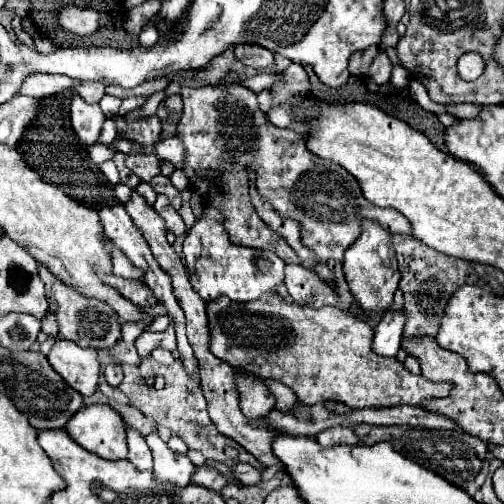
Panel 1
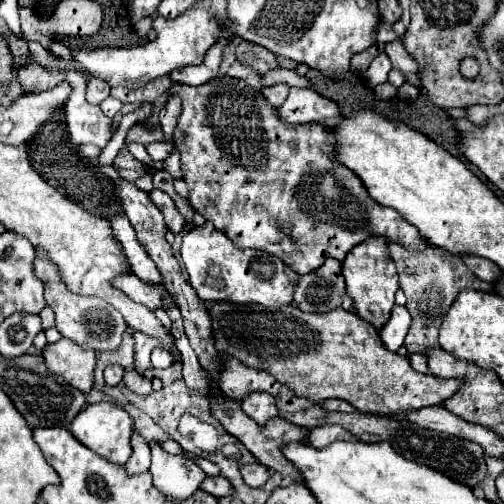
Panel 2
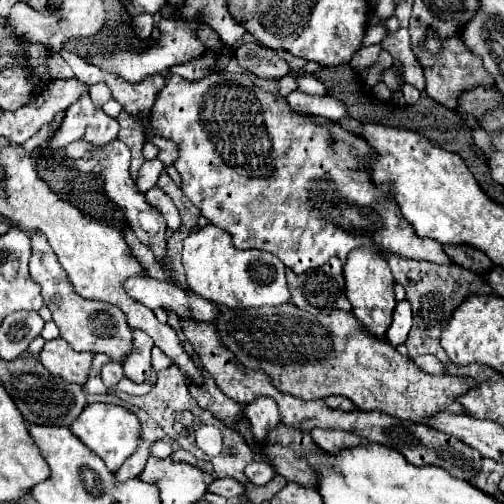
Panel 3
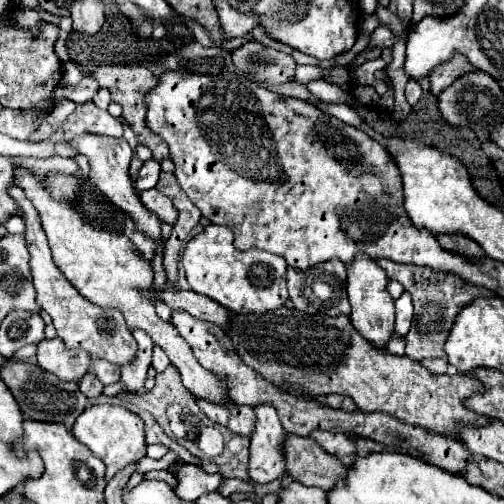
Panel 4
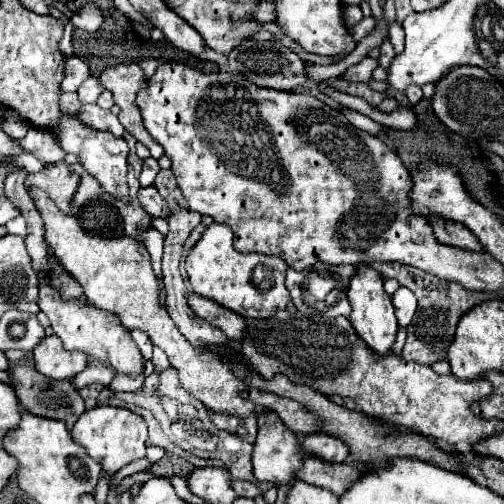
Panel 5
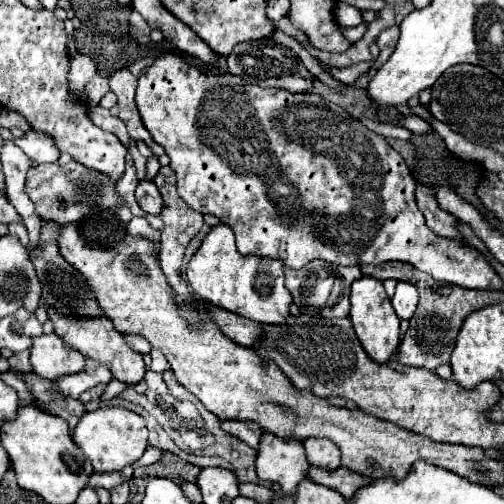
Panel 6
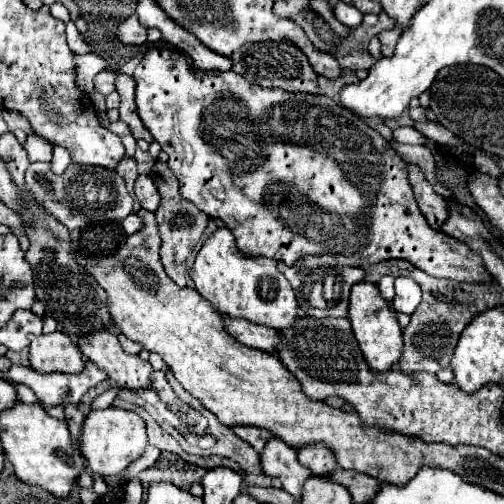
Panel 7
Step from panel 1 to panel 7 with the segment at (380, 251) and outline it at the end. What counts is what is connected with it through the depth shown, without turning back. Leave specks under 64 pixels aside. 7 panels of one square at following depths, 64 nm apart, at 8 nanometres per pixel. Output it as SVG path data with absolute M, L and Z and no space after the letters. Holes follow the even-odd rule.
M362 280L360 284L352 286L348 318L352 322L352 330L354 330L354 336L360 344L360 350L362 350L368 366L374 368L374 372L384 372L400 360L402 348L404 348L400 324L398 324L396 314L392 312L390 302L382 298L382 294L374 282Z

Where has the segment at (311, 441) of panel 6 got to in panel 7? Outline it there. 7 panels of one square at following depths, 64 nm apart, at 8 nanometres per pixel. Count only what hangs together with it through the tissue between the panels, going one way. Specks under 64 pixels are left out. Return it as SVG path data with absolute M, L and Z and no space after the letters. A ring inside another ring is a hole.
M306 444L298 448L300 464L308 466L314 474L330 474L336 468L334 454L326 444Z

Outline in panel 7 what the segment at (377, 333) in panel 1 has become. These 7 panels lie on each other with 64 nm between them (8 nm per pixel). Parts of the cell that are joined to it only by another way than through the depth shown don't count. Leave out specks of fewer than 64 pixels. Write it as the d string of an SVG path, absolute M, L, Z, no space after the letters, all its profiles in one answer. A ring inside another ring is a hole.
M396 278L396 296L392 300L392 308L402 314L412 314L420 304L422 292L420 286L410 278Z

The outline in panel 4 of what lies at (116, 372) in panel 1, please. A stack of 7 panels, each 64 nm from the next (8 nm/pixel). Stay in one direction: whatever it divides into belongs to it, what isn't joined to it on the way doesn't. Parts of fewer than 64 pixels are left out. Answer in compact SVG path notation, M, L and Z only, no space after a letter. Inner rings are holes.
M94 358L92 364L90 364L90 370L100 378L100 382L106 386L106 384L114 384L120 380L120 368L108 360L100 360L100 358Z

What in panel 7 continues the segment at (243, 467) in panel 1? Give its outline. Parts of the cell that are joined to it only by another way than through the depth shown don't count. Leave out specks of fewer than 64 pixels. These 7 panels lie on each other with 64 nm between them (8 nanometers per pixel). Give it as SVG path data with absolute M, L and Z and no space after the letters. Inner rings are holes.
M272 436L260 454L262 472L270 478L280 478L282 488L296 500L302 496L302 484L312 476L308 468L298 462L296 448L284 444L280 438Z

